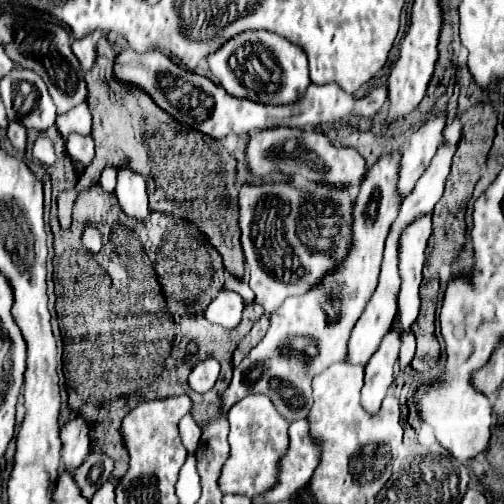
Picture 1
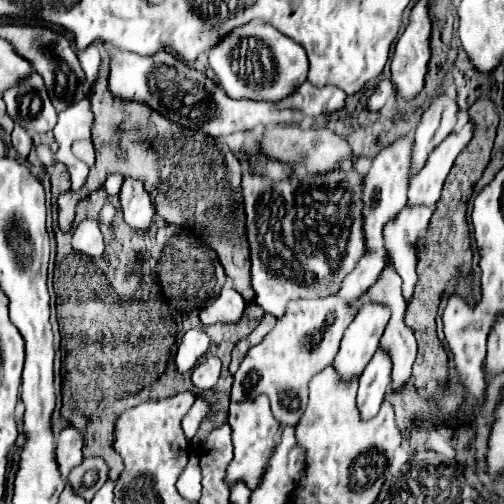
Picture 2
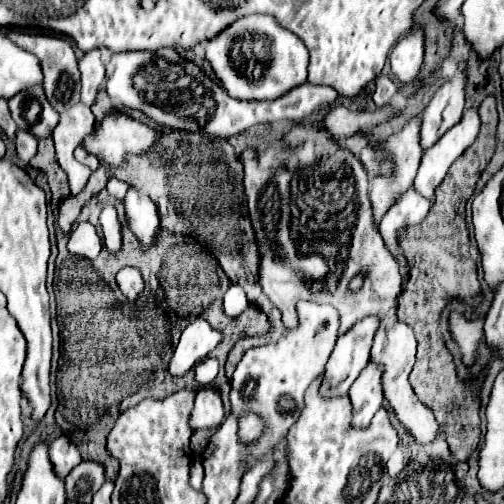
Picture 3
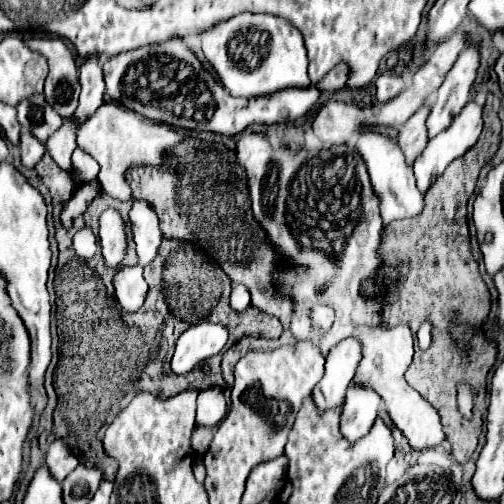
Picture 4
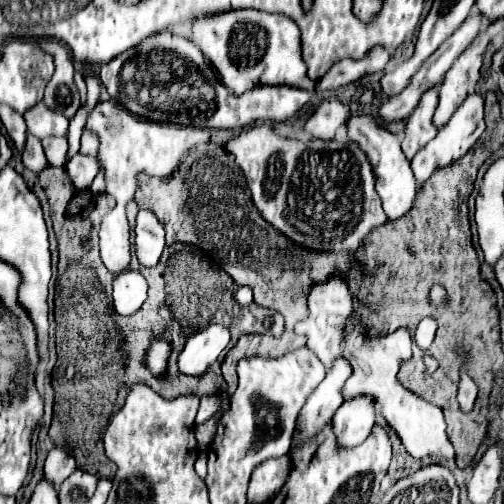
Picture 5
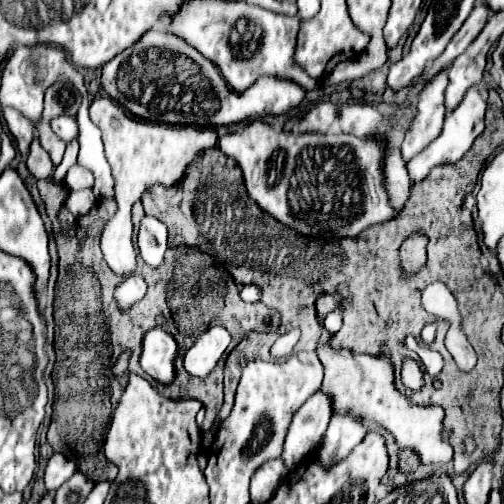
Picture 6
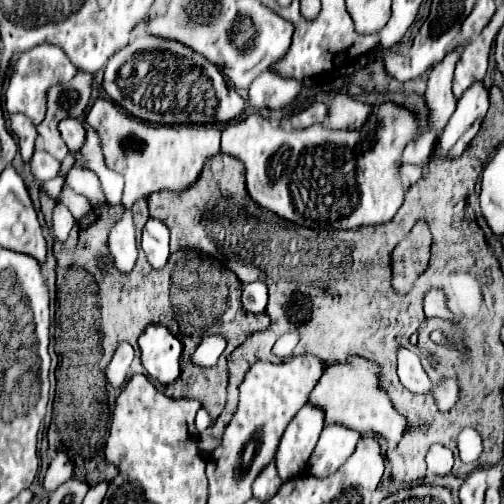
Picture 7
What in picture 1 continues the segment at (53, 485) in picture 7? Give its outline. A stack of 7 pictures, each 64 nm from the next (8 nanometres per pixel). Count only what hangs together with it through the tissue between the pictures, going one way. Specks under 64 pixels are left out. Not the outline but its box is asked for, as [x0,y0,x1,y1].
[60,416,90,472]

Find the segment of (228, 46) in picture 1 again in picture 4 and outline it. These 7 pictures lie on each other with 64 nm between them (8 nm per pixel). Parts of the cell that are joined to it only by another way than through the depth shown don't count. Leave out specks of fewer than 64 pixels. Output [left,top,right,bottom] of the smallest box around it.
[200,14,312,96]

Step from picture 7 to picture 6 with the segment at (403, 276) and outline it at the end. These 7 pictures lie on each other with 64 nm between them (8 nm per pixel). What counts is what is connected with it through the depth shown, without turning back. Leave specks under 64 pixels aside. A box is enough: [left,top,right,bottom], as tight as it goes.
[398,232,428,276]

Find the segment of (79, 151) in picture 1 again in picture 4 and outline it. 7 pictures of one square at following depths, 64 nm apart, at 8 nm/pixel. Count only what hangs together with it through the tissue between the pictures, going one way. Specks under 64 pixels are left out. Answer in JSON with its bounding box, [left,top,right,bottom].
[72,102,190,200]

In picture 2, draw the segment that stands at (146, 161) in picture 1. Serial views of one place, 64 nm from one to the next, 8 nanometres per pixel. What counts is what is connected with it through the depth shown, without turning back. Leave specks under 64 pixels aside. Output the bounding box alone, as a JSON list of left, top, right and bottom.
[58,64,254,300]

